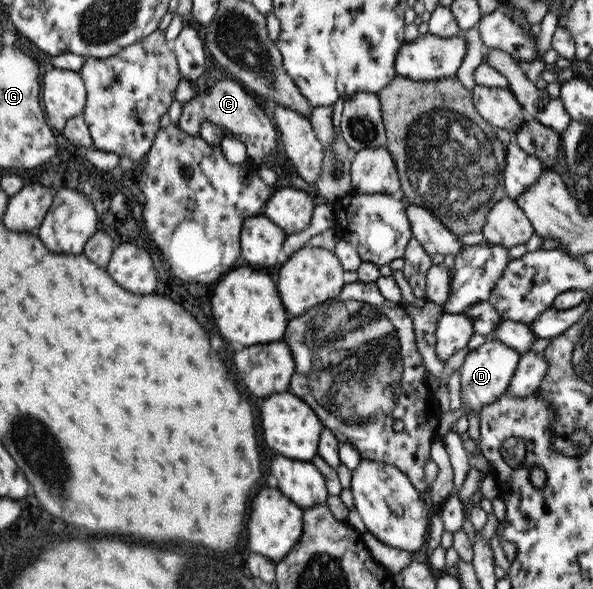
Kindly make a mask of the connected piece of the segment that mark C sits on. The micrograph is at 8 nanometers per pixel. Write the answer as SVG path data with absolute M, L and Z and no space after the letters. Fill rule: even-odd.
M218 80L208 87L207 91L200 91L186 103L183 103L183 110L177 125L181 130L189 134L199 135L198 128L202 121L208 121L222 130L224 134L233 135L245 145L245 154L248 159L260 167L261 159L268 158L275 165L281 165L276 151L278 143L276 140L276 130L270 124L268 117L264 115L261 103L251 95L238 81Z

